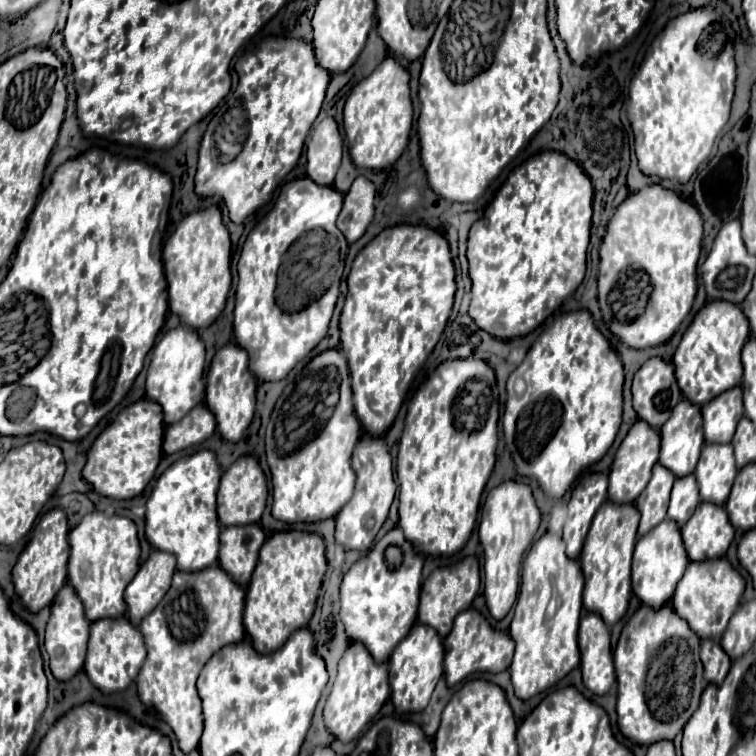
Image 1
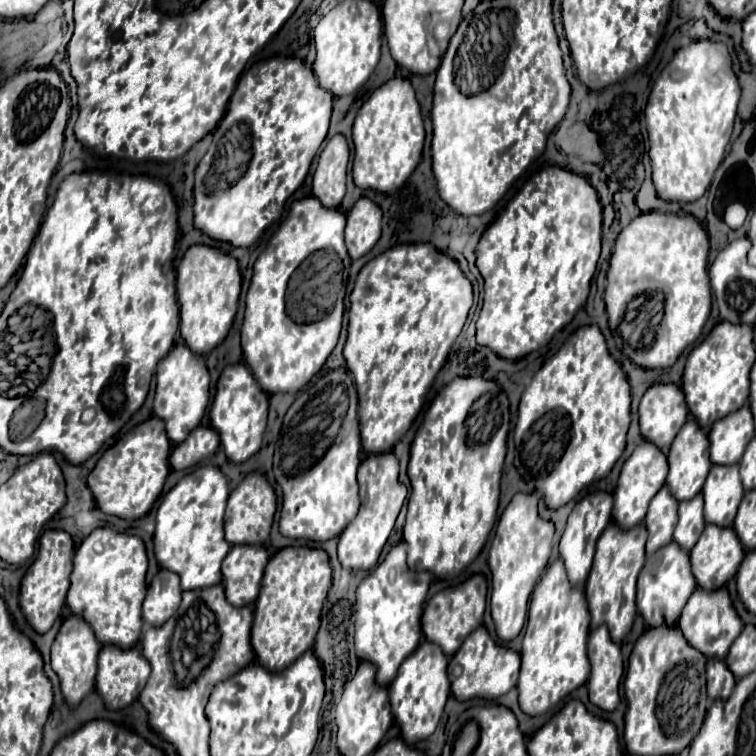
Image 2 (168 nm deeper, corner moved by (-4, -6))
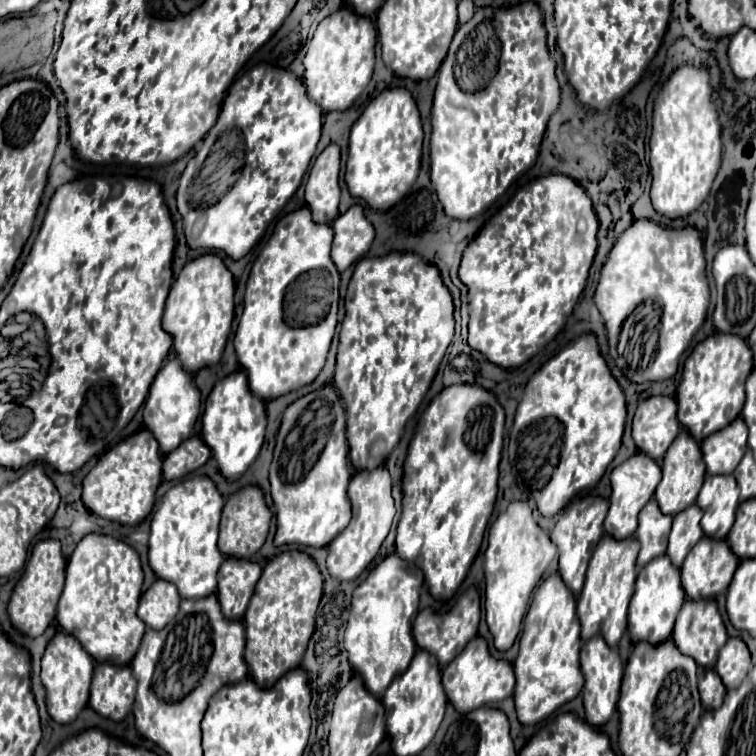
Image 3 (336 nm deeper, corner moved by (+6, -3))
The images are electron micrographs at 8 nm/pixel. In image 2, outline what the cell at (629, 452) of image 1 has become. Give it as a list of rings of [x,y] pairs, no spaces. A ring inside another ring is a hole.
[[[651,442],[639,444],[635,452],[631,454],[631,458],[623,464],[623,470],[619,474],[619,482],[615,490],[615,504],[611,510],[613,522],[623,530],[633,528],[635,524],[641,524],[647,514],[647,506],[651,498],[665,486],[665,478],[667,478],[667,456]]]

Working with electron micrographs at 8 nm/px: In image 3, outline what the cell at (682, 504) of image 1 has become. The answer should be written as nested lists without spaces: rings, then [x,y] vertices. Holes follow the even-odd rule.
[[[689,505],[689,509],[683,509],[681,513],[673,515],[673,527],[669,533],[667,549],[667,555],[671,557],[673,565],[681,567],[685,553],[689,553],[689,549],[693,549],[693,545],[703,537],[703,529],[699,525],[701,517],[703,513],[697,505]]]

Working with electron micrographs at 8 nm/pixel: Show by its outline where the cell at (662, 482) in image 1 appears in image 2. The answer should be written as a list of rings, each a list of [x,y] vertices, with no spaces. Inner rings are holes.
[[[663,486],[651,500],[649,512],[645,516],[645,528],[649,532],[647,556],[673,542],[673,530],[675,530],[677,520],[679,520],[677,518],[677,500],[669,492],[669,488]]]

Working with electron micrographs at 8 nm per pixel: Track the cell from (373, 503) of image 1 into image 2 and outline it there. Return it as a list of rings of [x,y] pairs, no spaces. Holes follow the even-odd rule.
[[[371,454],[359,466],[359,488],[361,488],[361,508],[357,518],[339,536],[339,562],[349,570],[371,570],[375,568],[381,550],[395,526],[399,510],[407,498],[407,488],[399,482],[399,460],[391,454]]]

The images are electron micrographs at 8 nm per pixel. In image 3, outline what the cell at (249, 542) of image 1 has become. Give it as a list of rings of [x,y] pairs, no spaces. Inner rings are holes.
[[[225,557],[217,573],[217,599],[225,617],[243,619],[243,613],[253,595],[259,575],[259,563],[237,557]]]

